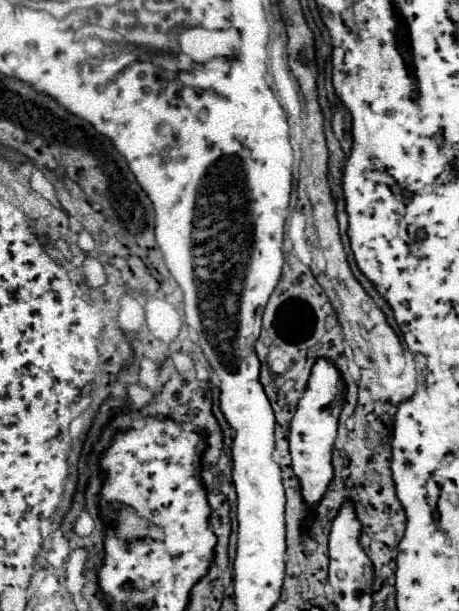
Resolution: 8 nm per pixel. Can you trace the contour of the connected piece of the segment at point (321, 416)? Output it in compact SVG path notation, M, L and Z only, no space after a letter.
M324 359L316 361L316 365L312 367L312 377L308 381L308 389L304 391L304 395L298 403L298 409L290 423L290 435L288 435L292 469L300 481L304 503L312 507L312 513L302 521L302 525L312 525L314 515L316 515L314 509L320 503L322 495L326 493L326 489L334 477L332 451L334 451L338 415L340 415L340 409L344 403L344 395L346 395L346 383L344 383L342 375L338 373L338 369Z

